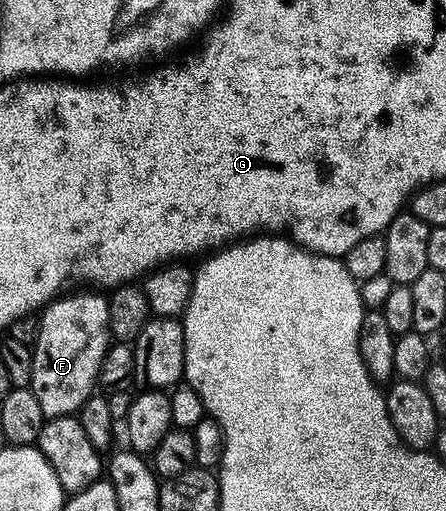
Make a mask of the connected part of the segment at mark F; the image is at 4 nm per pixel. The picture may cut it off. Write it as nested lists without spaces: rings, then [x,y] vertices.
[[[100,292],[92,293],[96,294],[57,297],[39,315],[40,331],[32,347],[34,376],[30,389],[38,396],[45,419],[75,415],[87,398],[93,397],[92,389],[97,389],[110,335],[107,297]]]

